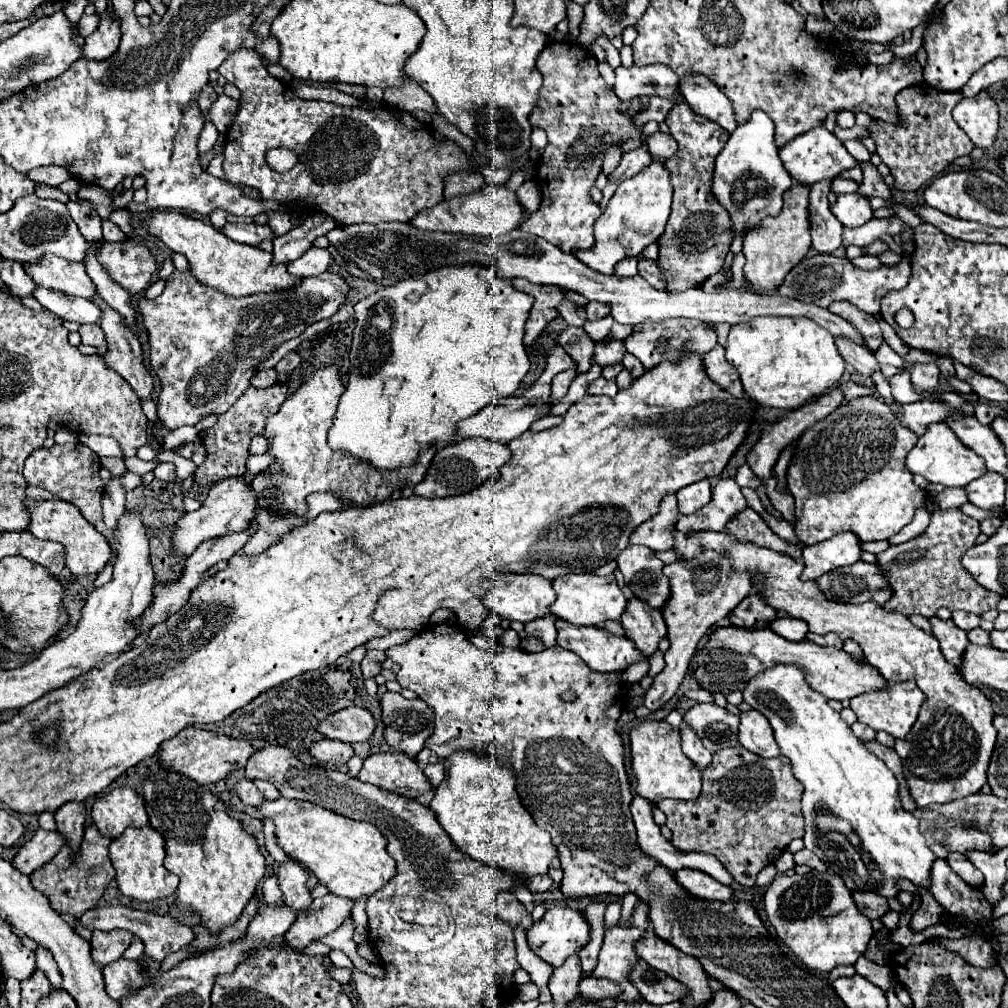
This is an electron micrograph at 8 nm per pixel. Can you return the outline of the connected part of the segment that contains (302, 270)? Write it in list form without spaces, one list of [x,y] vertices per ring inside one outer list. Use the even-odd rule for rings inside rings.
[[[311,246],[301,258],[289,262],[289,272],[293,276],[319,276],[319,274],[327,272],[333,262],[335,260],[327,248]]]

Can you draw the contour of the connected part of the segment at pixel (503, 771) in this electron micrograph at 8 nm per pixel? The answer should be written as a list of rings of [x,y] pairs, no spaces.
[[[455,752],[443,764],[447,774],[435,788],[431,810],[437,814],[437,822],[453,844],[473,860],[525,878],[547,874],[551,860],[557,856],[557,848],[551,844],[551,836],[523,808],[515,792],[513,770],[491,756],[477,756],[473,752]]]

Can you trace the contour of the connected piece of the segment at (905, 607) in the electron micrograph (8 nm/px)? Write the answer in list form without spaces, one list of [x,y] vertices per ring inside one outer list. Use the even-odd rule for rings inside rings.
[[[935,508],[931,512],[931,524],[921,536],[877,554],[877,564],[883,572],[887,570],[885,576],[893,588],[893,598],[885,602],[883,608],[887,612],[901,612],[903,616],[921,614],[925,618],[935,616],[941,606],[949,610],[967,610],[973,614],[983,614],[997,608],[1001,596],[981,588],[981,584],[977,584],[977,580],[973,580],[961,564],[963,552],[975,544],[979,534],[979,522],[963,514],[959,508]]]

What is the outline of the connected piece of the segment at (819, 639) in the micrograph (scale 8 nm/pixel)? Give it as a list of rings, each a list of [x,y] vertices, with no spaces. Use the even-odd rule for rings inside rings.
[[[807,634],[807,640],[813,640],[817,642],[819,646],[835,646],[835,648],[841,648],[841,640],[833,634],[825,634],[825,636],[817,636],[817,634]]]

